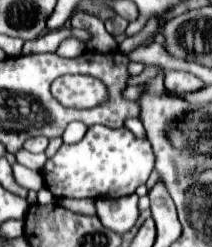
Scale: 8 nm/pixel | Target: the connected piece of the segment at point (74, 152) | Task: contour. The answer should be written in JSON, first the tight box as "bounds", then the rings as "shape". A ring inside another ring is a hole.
{"bounds":[42,126,154,198],"shape":[[[90,126],[86,136],[78,144],[62,144],[58,154],[50,158],[42,170],[44,182],[48,190],[56,198],[122,198],[134,194],[140,184],[146,184],[150,172],[154,168],[154,154],[148,140],[138,140],[128,128],[106,128],[106,126]]]}

